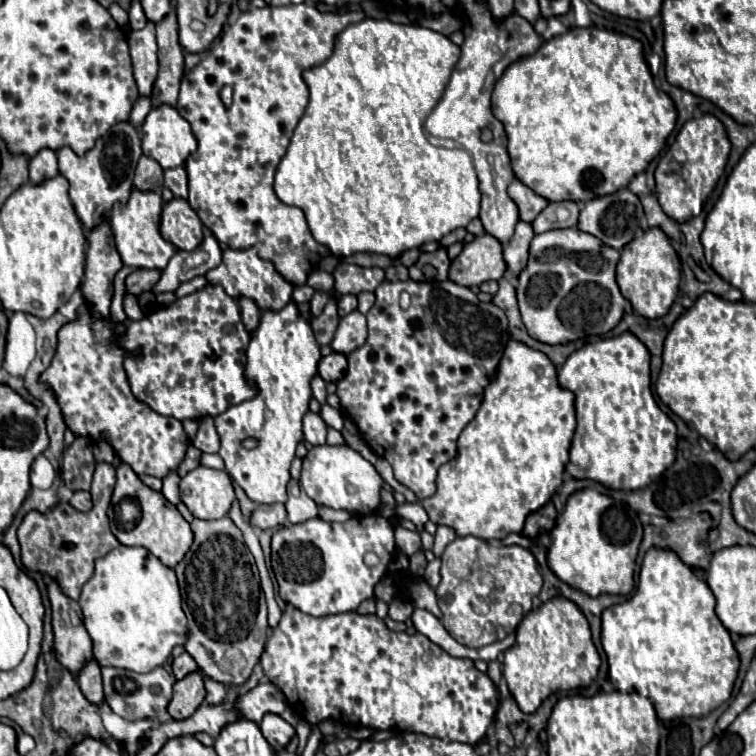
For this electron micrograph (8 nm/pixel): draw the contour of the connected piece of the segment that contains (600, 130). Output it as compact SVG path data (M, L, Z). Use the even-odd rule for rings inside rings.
M597 27L569 29L565 35L545 41L535 55L513 63L493 89L491 109L505 127L515 177L547 201L575 203L627 187L659 155L677 121L671 97L653 83L641 43Z

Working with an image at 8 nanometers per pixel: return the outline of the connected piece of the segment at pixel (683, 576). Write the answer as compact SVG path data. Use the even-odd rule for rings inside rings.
M649 549L641 571L639 587L625 603L605 609L601 615L601 645L607 663L609 679L617 691L635 689L647 697L661 721L677 717L705 717L715 707L731 697L733 683L739 671L739 655L733 647L729 631L715 615L715 597L707 583L699 581L691 567L687 567L673 551Z

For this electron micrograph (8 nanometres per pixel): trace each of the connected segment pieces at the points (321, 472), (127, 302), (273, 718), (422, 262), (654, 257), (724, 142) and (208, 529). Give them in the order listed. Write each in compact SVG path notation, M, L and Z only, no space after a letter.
M317 445L303 459L301 487L317 505L345 509L357 517L365 517L365 513L375 513L379 507L383 479L377 469L349 445Z
M127 294L123 299L123 308L128 317L131 320L140 320L144 317L144 314L141 311L141 307L137 302L139 299L134 295Z
M275 713L263 715L263 719L261 719L261 723L259 723L259 729L261 729L263 737L269 741L269 745L271 745L275 751L283 749L283 747L291 741L291 737L295 735L295 729L293 729L285 719L281 719L281 717L275 715Z
M439 247L433 253L421 253L417 263L409 267L409 277L413 281L445 281L449 263L445 247Z
M651 227L641 237L633 239L625 249L621 251L621 259L617 263L617 285L625 299L629 299L635 313L641 313L641 317L657 319L669 313L681 283L681 263L671 247L667 235Z
M701 115L687 121L655 169L657 199L661 209L665 209L665 213L669 213L675 221L689 221L699 215L703 201L713 193L719 177L723 175L729 151L731 143L717 117Z
M221 517L215 521L193 519L191 531L195 535L195 541L183 561L175 567L183 595L183 611L187 613L189 621L189 639L185 643L185 649L195 659L199 669L213 681L223 683L225 687L243 685L263 653L269 631L267 603L259 585L259 577L255 577L253 557L249 549L245 549L241 531L229 517Z

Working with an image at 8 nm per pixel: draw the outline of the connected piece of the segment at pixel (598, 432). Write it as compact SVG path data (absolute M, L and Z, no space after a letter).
M623 333L581 347L559 367L557 379L575 395L577 429L565 467L571 477L593 479L615 491L637 491L673 465L677 427L653 399L649 351L637 337Z

